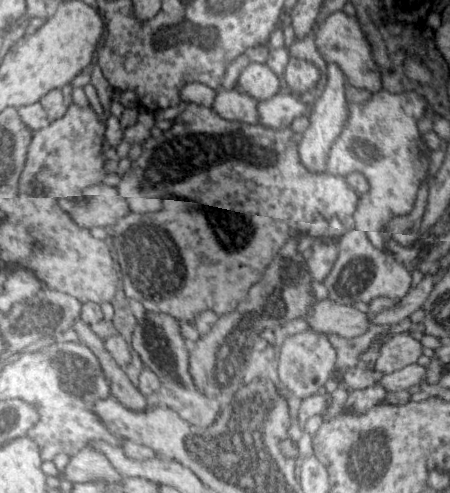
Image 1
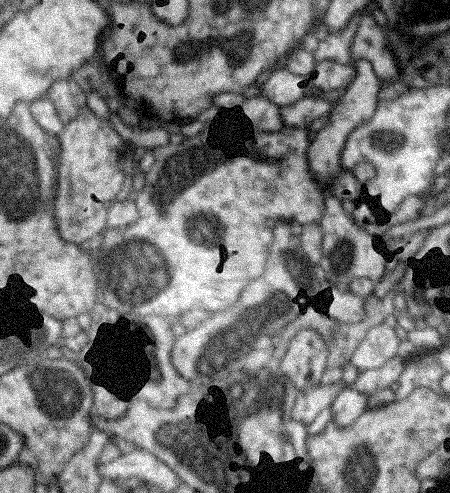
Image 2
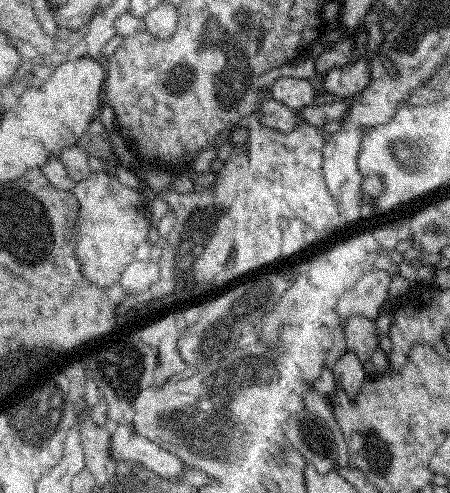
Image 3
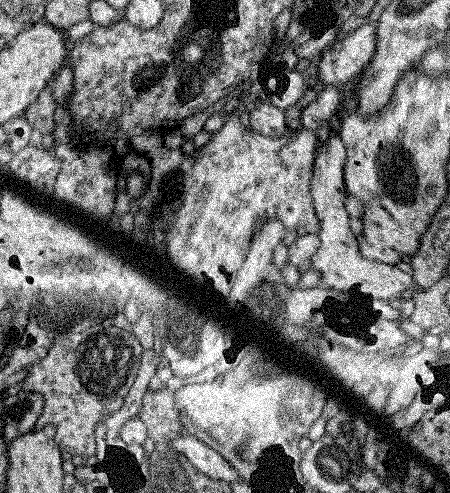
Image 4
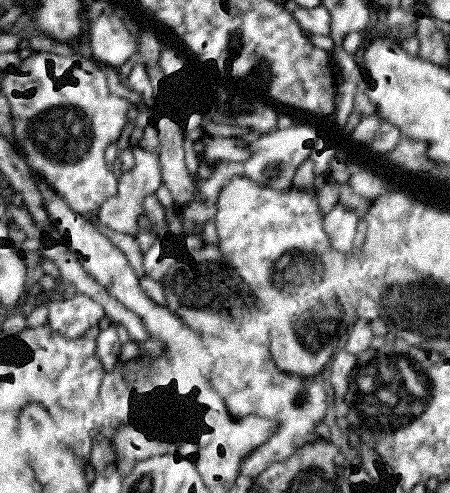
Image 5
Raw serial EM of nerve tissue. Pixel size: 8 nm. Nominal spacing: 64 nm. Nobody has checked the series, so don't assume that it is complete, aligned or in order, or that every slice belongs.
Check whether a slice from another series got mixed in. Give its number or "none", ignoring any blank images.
none

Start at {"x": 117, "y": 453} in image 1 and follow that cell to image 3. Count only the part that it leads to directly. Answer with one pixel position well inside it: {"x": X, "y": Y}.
{"x": 134, "y": 449}

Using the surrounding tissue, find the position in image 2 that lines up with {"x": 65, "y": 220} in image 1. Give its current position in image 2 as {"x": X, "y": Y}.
{"x": 50, "y": 242}

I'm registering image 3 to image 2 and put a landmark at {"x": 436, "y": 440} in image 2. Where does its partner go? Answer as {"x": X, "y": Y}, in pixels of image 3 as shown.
{"x": 447, "y": 423}

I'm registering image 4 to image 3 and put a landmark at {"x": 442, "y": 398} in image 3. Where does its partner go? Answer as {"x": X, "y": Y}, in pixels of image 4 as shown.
{"x": 446, "y": 437}

